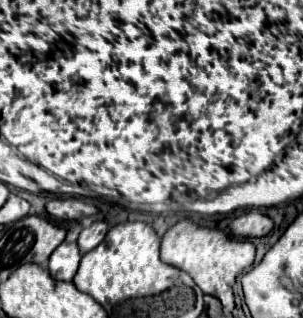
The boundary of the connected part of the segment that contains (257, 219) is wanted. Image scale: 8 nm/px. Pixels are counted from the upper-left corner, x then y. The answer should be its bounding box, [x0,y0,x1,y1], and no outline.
[230,211,274,237]

